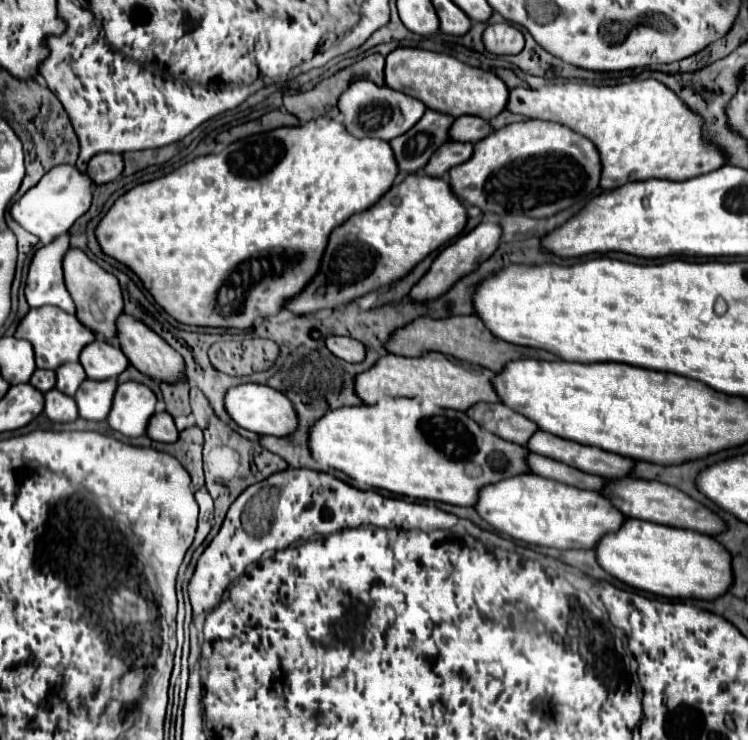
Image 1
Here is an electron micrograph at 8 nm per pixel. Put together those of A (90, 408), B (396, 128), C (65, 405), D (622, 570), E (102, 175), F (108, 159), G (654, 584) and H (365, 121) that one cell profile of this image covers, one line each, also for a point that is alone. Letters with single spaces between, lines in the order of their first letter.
A
B H
C
D G
E F

